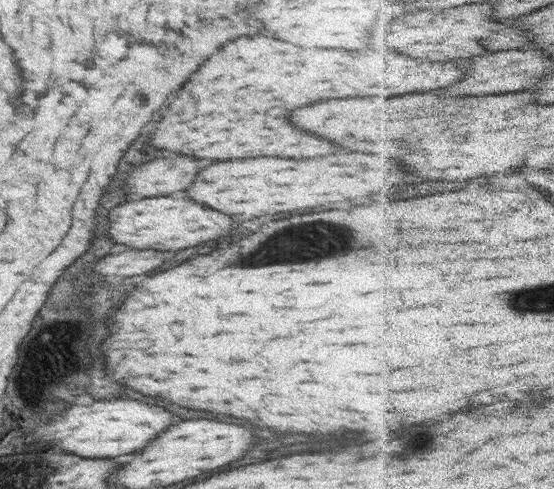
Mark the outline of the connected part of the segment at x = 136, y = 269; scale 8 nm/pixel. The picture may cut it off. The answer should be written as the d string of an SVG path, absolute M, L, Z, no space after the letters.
M128 250L122 254L104 256L92 268L100 276L120 274L120 276L136 276L146 274L150 270L160 268L164 262L172 258L172 252L154 252L154 250Z

